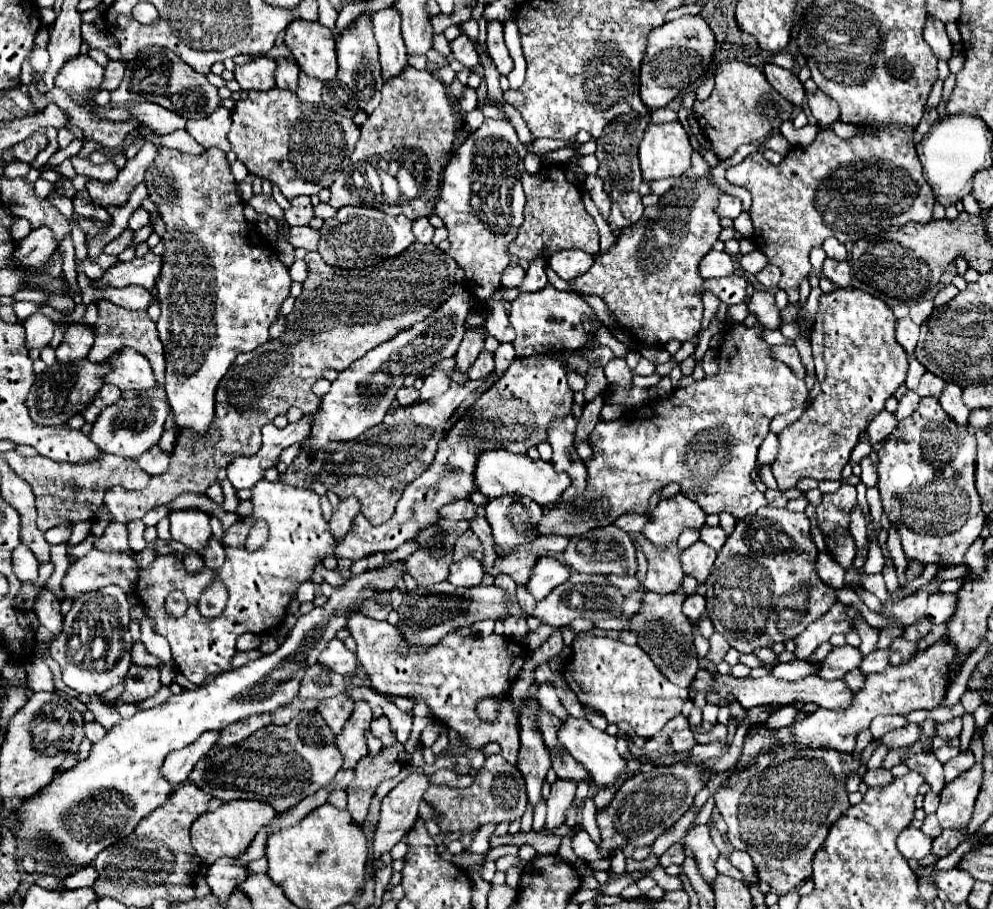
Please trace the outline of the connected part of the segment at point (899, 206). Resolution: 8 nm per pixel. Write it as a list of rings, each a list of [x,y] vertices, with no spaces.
[[[857,123],[859,133],[851,139],[839,139],[833,131],[819,131],[815,141],[807,147],[793,147],[779,165],[771,165],[763,153],[747,155],[739,165],[729,167],[725,179],[731,185],[745,187],[753,195],[753,205],[749,217],[753,221],[753,243],[757,249],[769,259],[771,265],[781,269],[779,289],[787,293],[789,303],[797,303],[799,299],[799,281],[809,277],[811,263],[809,251],[811,247],[821,247],[827,237],[841,239],[841,243],[849,245],[867,235],[875,235],[893,225],[913,223],[929,223],[933,217],[933,191],[929,191],[929,183],[925,183],[921,173],[921,163],[915,153],[913,133],[915,129],[899,123],[883,123],[869,125]]]

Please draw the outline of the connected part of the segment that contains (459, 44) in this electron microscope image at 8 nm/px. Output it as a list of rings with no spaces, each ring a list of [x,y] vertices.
[[[459,35],[455,41],[449,43],[451,45],[451,53],[453,57],[463,63],[465,67],[475,67],[479,63],[479,57],[477,57],[477,51],[473,47],[473,43],[467,39],[467,35]]]

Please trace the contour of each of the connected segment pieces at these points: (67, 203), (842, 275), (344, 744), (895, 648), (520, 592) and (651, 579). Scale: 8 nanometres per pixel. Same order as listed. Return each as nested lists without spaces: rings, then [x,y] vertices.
[[[52,191],[48,195],[47,200],[57,207],[66,218],[69,219],[72,215],[74,208],[70,198],[65,198],[64,196],[57,194],[55,191]]]
[[[831,257],[823,263],[823,275],[833,281],[837,287],[849,287],[851,285],[851,267],[847,261],[835,261]]]
[[[355,701],[355,711],[351,719],[343,725],[341,735],[335,737],[335,747],[343,755],[343,769],[353,769],[357,765],[357,759],[369,753],[365,733],[369,731],[371,721],[373,721],[371,707],[365,701]]]
[[[897,637],[889,645],[889,653],[891,653],[891,657],[889,657],[891,665],[901,665],[905,659],[909,659],[909,657],[915,655],[915,645],[909,643],[909,641],[905,641],[903,637]]]
[[[521,585],[516,589],[516,598],[519,603],[519,607],[527,613],[525,617],[531,617],[533,615],[533,609],[535,609],[536,601],[534,597]]]
[[[639,533],[637,543],[649,563],[645,589],[657,591],[657,593],[675,591],[683,581],[683,569],[679,561],[677,543],[671,543],[669,547],[657,547],[649,539],[645,539],[643,533]]]

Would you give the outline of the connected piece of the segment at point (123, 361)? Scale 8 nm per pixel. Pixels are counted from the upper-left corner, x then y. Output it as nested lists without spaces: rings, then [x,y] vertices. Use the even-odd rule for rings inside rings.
[[[129,347],[121,349],[117,355],[111,357],[111,369],[105,377],[105,383],[113,383],[121,391],[125,389],[143,391],[157,387],[149,359]]]

